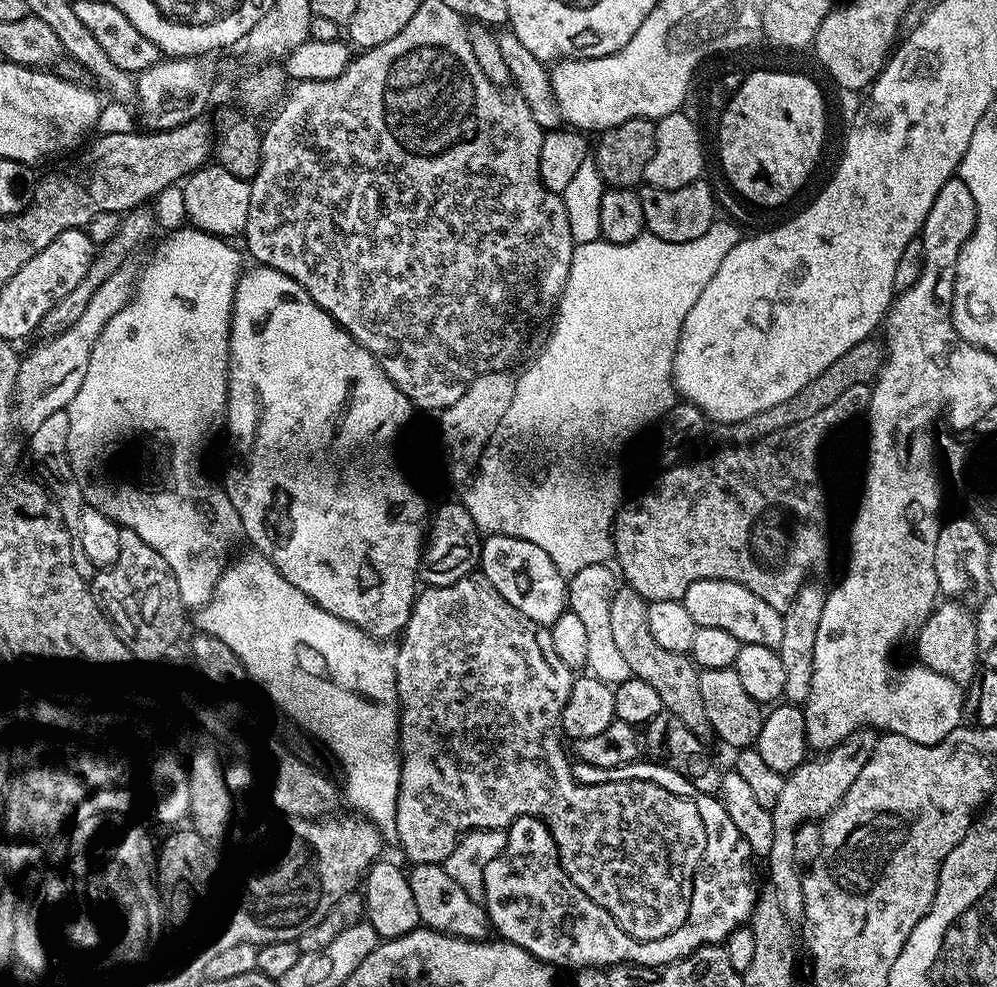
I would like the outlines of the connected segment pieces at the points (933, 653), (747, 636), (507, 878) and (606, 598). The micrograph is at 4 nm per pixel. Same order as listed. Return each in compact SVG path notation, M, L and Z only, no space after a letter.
M948 598L940 603L944 604L938 605L925 618L924 625L916 636L916 652L920 655L919 663L953 680L956 684L967 686L975 678L980 664L976 618L963 603L955 599Z
M699 580L690 586L690 590L686 590L683 602L697 628L726 630L726 634L734 634L734 638L738 638L741 644L757 644L774 649L780 647L783 611L770 606L770 602L762 602L758 594L746 590L746 586L738 582Z
M689 787L686 792L688 800L695 805L702 825L705 826L706 846L704 856L697 866L696 876L693 878L693 892L689 902L689 912L685 921L673 933L652 941L640 941L623 932L618 922L602 906L598 906L574 884L557 861L555 840L548 832L543 819L534 816L523 816L512 824L506 831L508 841L504 847L504 855L494 858L490 866L484 871L484 899L483 907L490 921L491 927L501 933L503 939L517 944L538 960L543 960L549 966L556 964L573 964L573 969L583 970L594 968L597 970L611 970L619 964L637 965L641 968L653 970L663 969L665 966L686 958L699 948L720 946L737 928L747 925L752 919L752 912L756 908L758 889L752 885L752 847L738 834L738 826L730 822L730 814L726 814L723 804L715 795L707 796L702 790Z
M607 563L586 566L570 577L567 581L568 608L574 614L578 614L578 618L586 629L587 671L604 684L615 686L626 682L633 675L630 665L626 663L626 658L622 658L618 645L614 643L614 634L610 627L610 602L618 587L618 576L613 569L612 573L608 567Z

